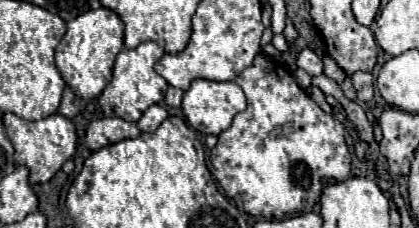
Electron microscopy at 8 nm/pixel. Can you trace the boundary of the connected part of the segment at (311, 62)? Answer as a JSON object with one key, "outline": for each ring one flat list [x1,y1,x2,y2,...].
{"outline":[[305,48,305,50,299,52,299,56,297,56,297,66,303,68,309,76,319,76,319,74,323,72,323,62,321,62,321,58,319,58,313,50,309,50,309,48]]}

